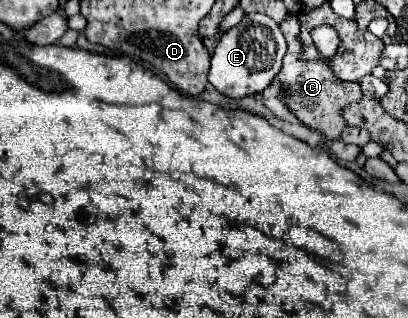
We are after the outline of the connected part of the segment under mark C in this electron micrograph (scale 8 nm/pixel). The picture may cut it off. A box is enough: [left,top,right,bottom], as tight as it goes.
[277,16,363,140]

